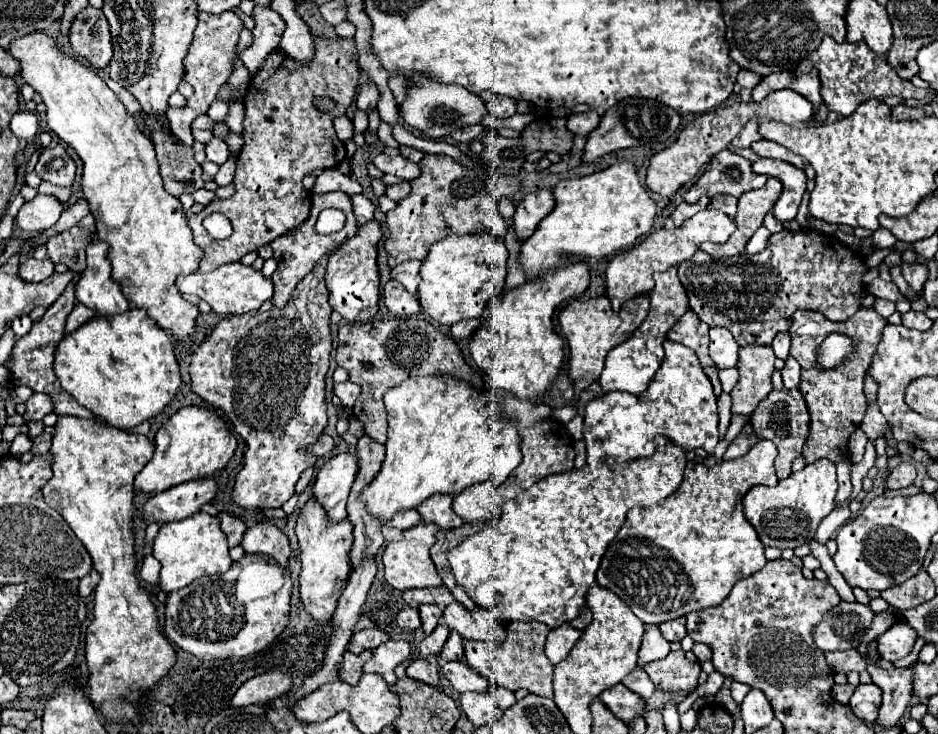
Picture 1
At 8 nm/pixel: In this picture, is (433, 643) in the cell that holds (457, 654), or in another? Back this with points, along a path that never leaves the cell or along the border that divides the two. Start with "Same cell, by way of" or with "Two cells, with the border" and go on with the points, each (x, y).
Two cells, with the border (439, 658), (443, 646), (445, 645), (447, 638), (449, 637), (450, 630)

